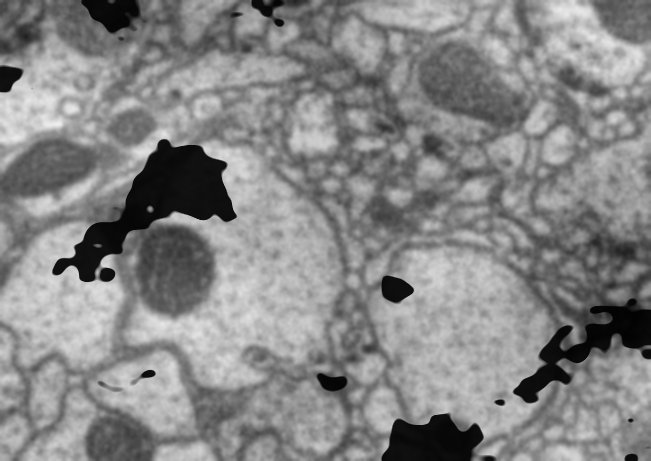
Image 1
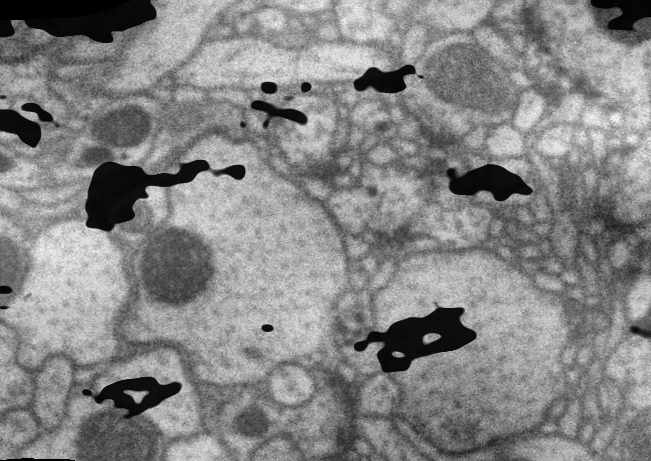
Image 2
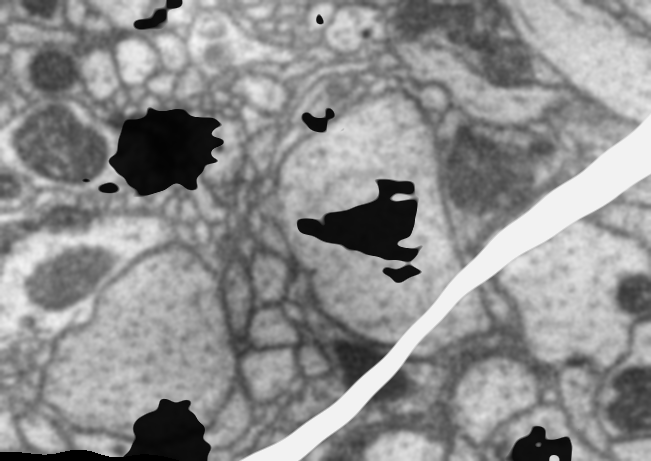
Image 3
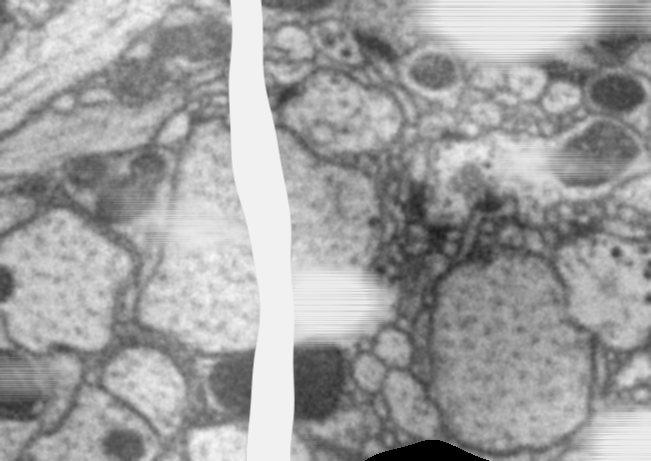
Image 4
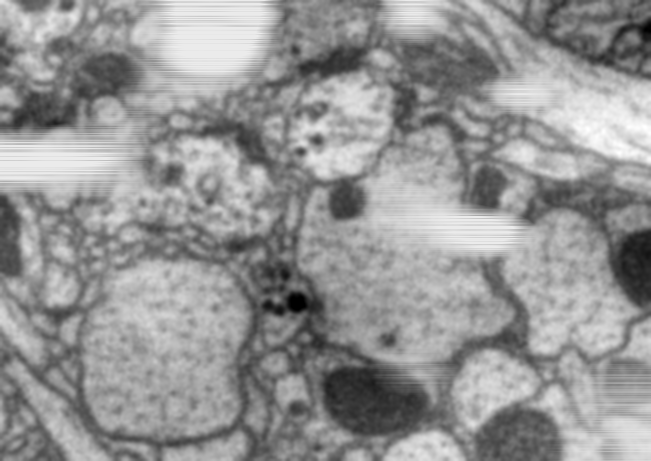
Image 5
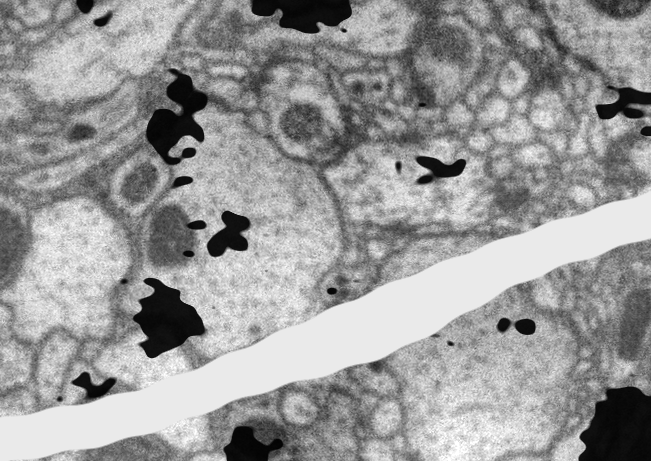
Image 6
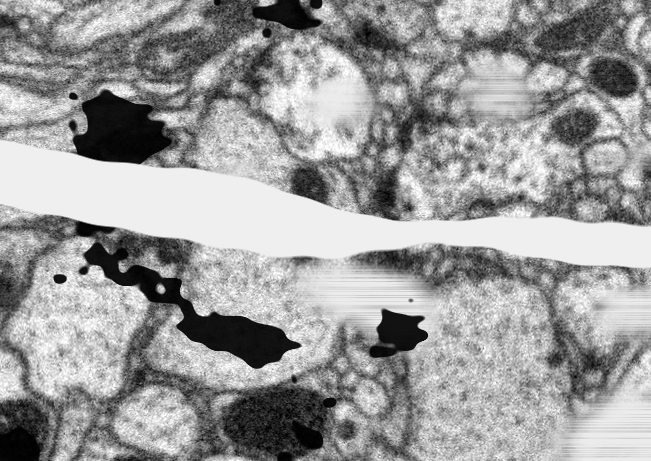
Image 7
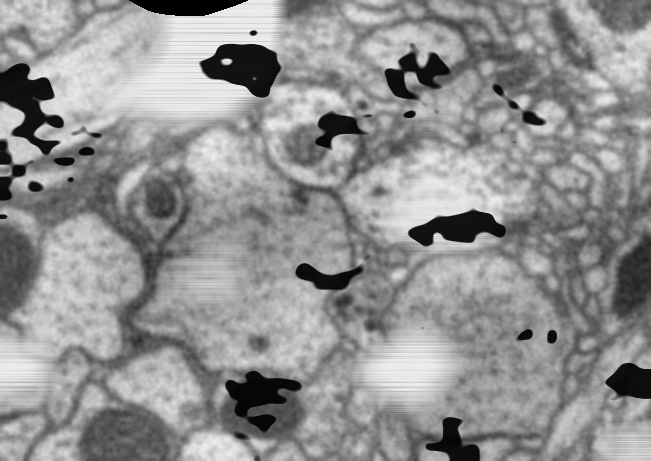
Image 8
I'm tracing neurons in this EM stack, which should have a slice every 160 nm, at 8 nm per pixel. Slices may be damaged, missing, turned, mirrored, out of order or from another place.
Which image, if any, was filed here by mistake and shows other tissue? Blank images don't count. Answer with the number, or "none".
none

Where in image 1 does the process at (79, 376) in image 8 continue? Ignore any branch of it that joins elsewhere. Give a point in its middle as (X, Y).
(47, 387)

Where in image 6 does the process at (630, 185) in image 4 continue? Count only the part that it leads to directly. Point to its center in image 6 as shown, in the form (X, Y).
(533, 155)

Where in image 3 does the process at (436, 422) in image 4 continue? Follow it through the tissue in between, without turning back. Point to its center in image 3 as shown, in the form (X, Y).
(268, 372)

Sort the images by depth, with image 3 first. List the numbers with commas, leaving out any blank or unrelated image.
3, 4, 7, 5, 8, 6, 2, 1

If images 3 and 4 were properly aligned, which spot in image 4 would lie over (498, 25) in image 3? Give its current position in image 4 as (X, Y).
(126, 47)

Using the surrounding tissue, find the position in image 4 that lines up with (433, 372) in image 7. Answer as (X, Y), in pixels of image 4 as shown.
(454, 332)

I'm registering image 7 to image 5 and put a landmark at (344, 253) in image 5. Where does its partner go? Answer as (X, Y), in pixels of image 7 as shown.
(301, 299)

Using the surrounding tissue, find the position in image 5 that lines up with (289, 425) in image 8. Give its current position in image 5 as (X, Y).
(361, 425)

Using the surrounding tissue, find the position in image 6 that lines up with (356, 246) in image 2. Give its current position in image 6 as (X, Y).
(350, 225)

